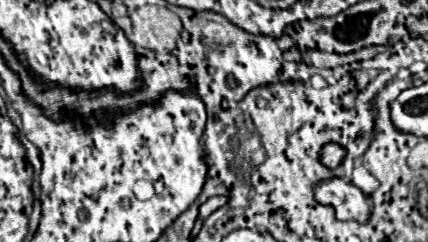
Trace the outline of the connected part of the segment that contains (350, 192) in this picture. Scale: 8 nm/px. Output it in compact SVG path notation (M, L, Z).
M334 177L330 181L318 183L314 195L318 203L332 205L336 209L336 219L340 221L366 223L370 219L370 207L364 193L344 179Z

